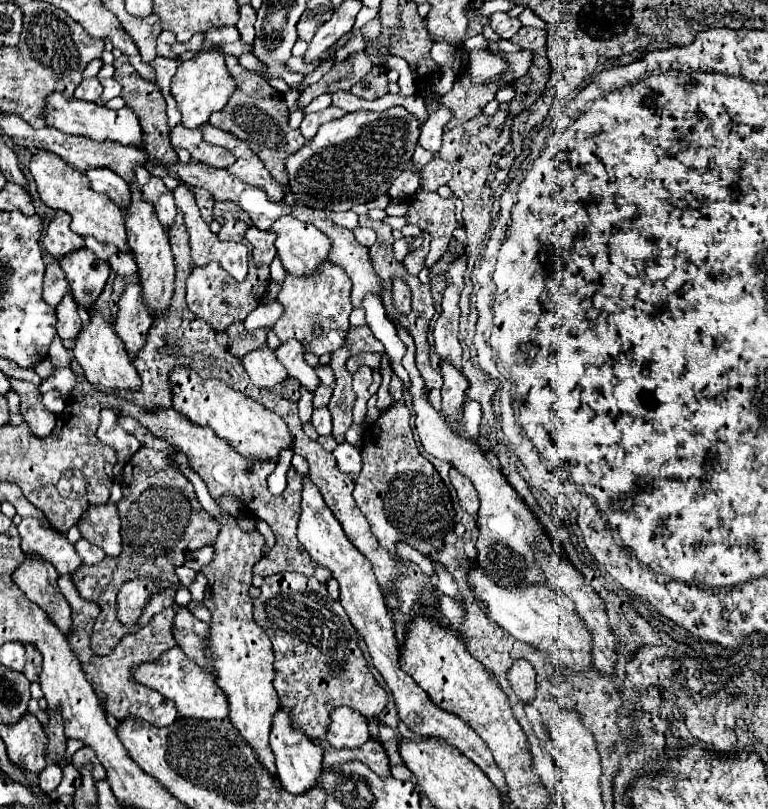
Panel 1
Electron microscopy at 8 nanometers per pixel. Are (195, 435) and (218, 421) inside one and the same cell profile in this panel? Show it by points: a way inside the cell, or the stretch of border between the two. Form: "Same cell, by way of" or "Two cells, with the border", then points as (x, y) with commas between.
Two cells, with the border (171, 407), (179, 413), (185, 414), (194, 424), (211, 428), (222, 438), (229, 440), (232, 446), (245, 457), (277, 461)

